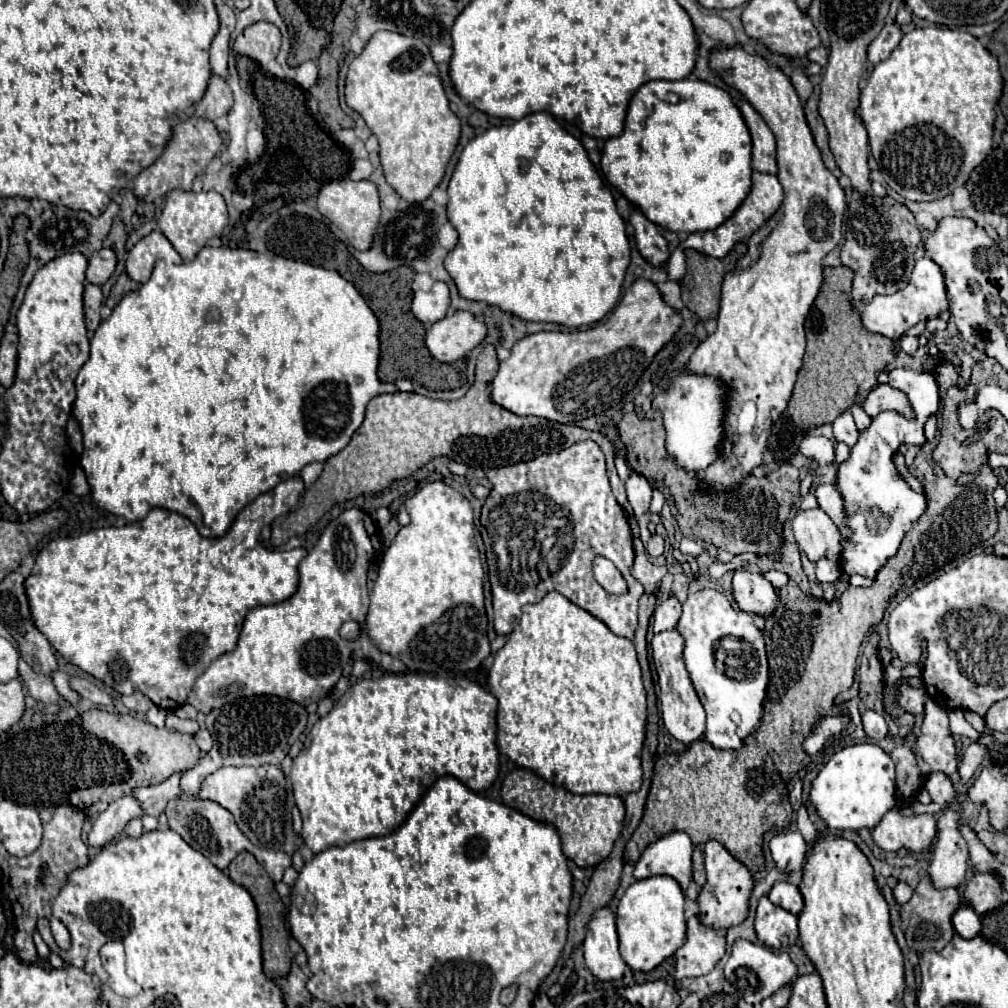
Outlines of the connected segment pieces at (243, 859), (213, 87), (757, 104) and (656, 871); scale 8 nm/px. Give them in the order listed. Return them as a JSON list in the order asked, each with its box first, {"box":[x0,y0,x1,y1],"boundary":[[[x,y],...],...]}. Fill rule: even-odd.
[{"box":[228,851,292,979],"boundary":[[[242,851],[228,867],[232,881],[244,885],[250,895],[256,901],[258,907],[258,915],[260,915],[260,931],[262,931],[262,959],[264,959],[264,973],[270,979],[276,979],[280,975],[286,975],[290,969],[290,961],[292,961],[292,951],[288,945],[288,931],[286,931],[286,919],[282,923],[282,901],[274,889],[274,881],[268,877],[268,873],[264,871],[264,867],[260,867],[260,863],[256,861],[256,857],[248,851]]]},{"box":[196,77,232,119],"boundary":[[[212,77],[206,89],[204,99],[196,105],[196,115],[204,117],[204,119],[218,119],[222,115],[228,115],[228,111],[232,109],[232,91],[228,87],[228,83],[220,77]]]},{"box":[686,47,846,491],"boundary":[[[742,47],[714,51],[710,67],[722,75],[730,87],[736,87],[772,129],[778,153],[778,181],[786,193],[776,217],[766,229],[752,235],[746,255],[738,261],[736,269],[726,275],[718,327],[696,347],[686,363],[686,371],[710,375],[726,387],[720,455],[700,473],[698,489],[732,491],[762,463],[772,425],[790,401],[806,349],[804,321],[824,281],[822,259],[842,239],[840,227],[846,195],[832,171],[826,169],[806,123],[800,97],[778,67],[770,67],[760,55],[750,55]],[[748,403],[754,403],[756,417],[752,425],[744,427],[740,419]]]},{"box":[634,831,692,891],"boundary":[[[684,831],[668,833],[646,847],[634,867],[634,877],[646,879],[654,875],[668,875],[686,891],[692,879],[692,841]]]}]

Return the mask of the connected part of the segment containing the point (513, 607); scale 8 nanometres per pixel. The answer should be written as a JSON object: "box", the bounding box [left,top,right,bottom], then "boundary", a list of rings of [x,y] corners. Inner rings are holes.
{"box":[482,441,644,639],"boundary":[[[592,441],[574,443],[568,449],[540,455],[532,461],[488,469],[486,477],[492,481],[492,491],[482,505],[482,541],[488,557],[488,577],[492,585],[492,603],[494,603],[494,629],[498,635],[510,635],[512,629],[520,623],[522,607],[526,603],[538,603],[550,591],[558,591],[568,597],[572,603],[590,611],[594,617],[604,621],[612,633],[634,639],[634,631],[638,627],[638,599],[644,593],[640,581],[632,575],[634,565],[634,547],[632,547],[632,531],[624,509],[618,505],[616,497],[610,491],[610,483],[606,477],[604,453]],[[596,555],[608,557],[620,573],[628,581],[628,595],[612,595],[608,593],[592,575],[590,563]]]}

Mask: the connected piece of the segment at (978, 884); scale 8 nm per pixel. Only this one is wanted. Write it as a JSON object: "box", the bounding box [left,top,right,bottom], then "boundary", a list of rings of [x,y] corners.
{"box":[964,873,1002,915],"boundary":[[[976,873],[964,889],[964,899],[978,915],[996,909],[1000,905],[1000,895],[1002,885],[992,873]]]}

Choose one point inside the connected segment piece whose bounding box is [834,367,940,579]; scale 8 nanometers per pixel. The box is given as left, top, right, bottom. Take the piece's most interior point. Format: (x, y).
(880, 508)

